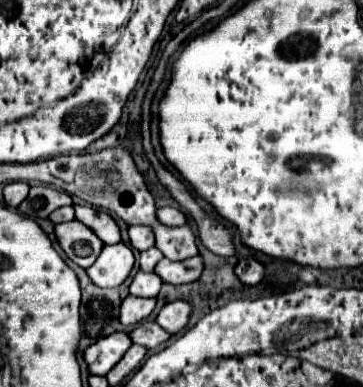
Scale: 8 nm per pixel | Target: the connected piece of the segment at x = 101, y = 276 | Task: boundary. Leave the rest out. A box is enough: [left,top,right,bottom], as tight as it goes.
[87,245,133,287]

